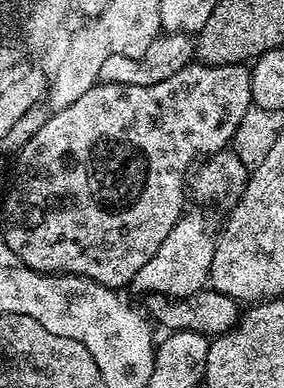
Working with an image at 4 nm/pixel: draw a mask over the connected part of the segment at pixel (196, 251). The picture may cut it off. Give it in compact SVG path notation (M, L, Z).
M186 211L177 220L177 225L163 238L163 246L155 250L151 262L135 274L131 285L132 291L140 294L163 294L164 296L186 296L195 294L200 288L209 284L209 271L211 270L211 258L213 257L213 245L215 243L215 228L209 221L205 212Z

